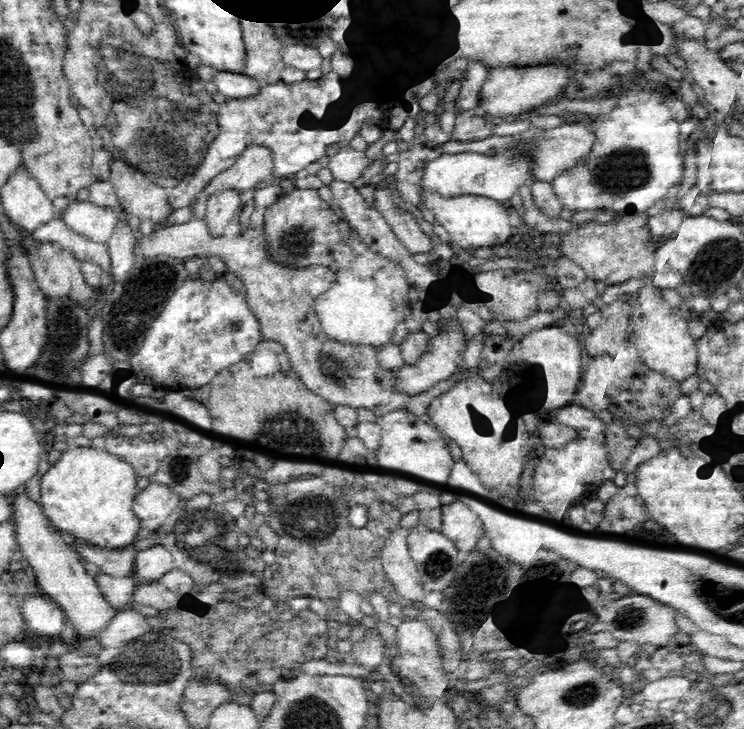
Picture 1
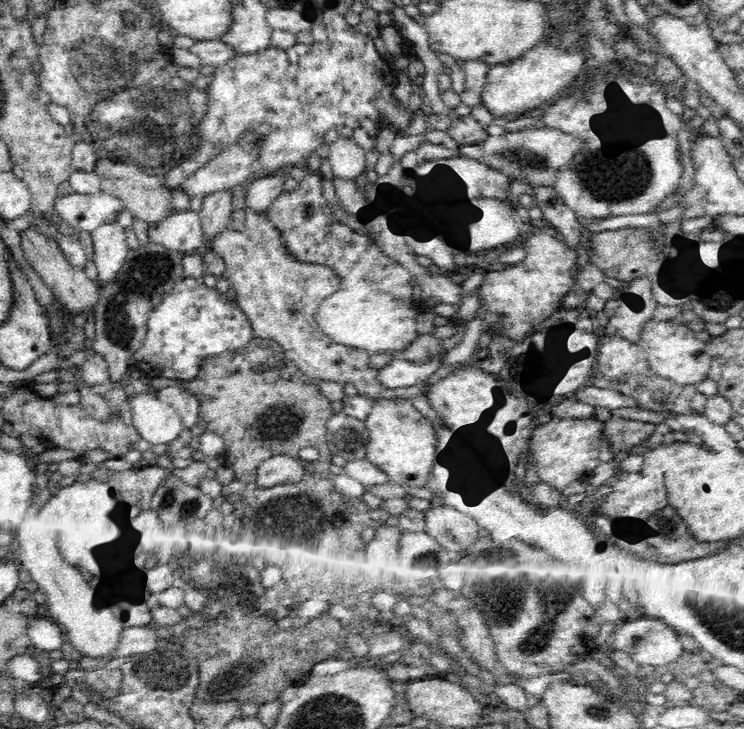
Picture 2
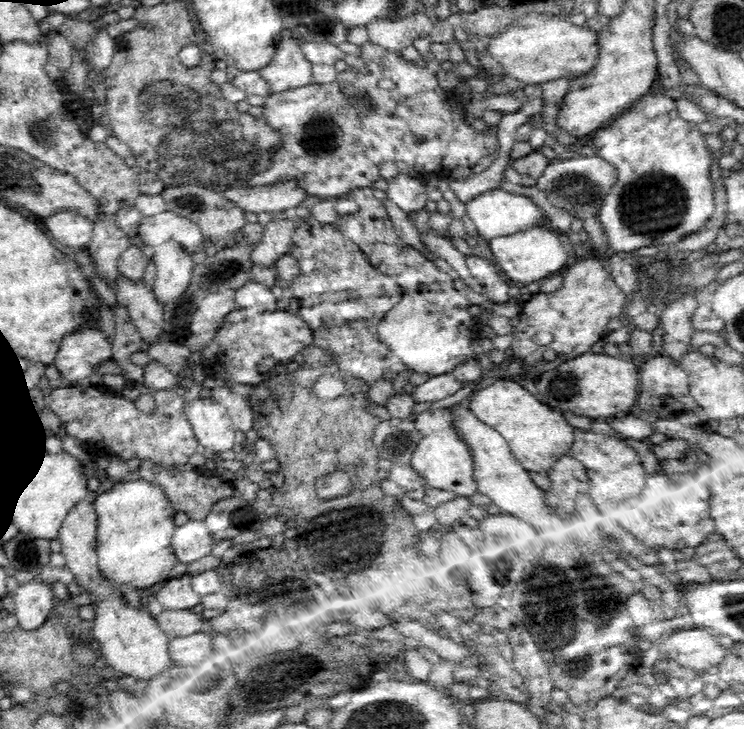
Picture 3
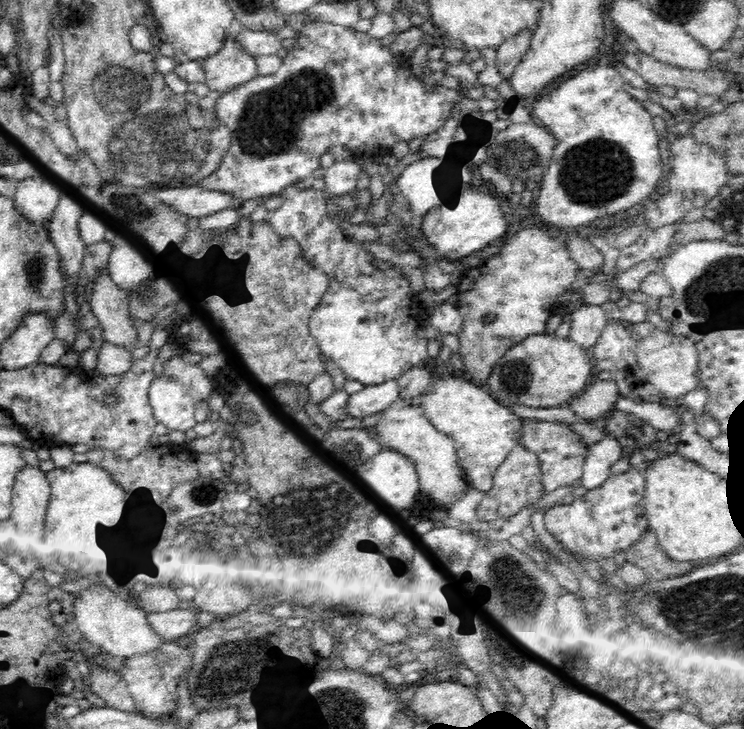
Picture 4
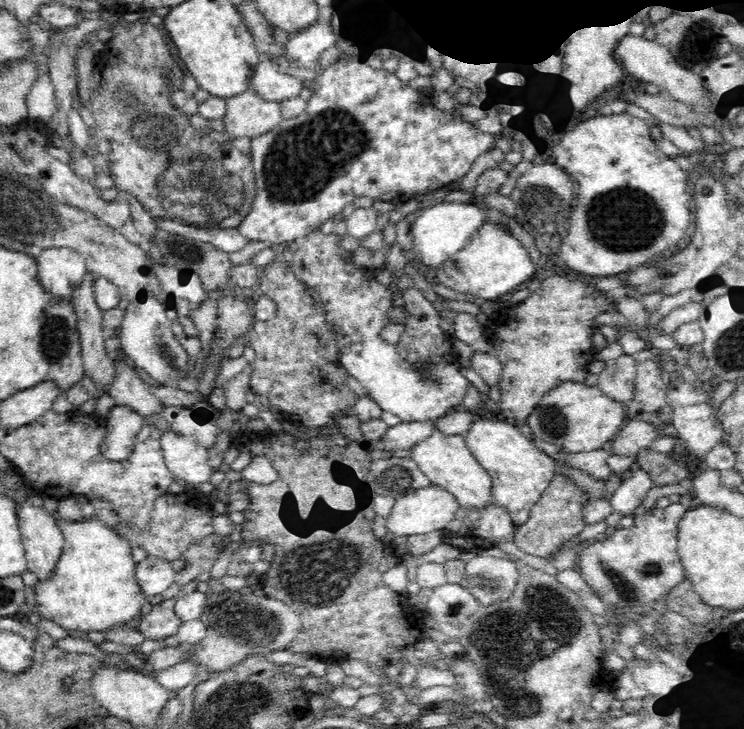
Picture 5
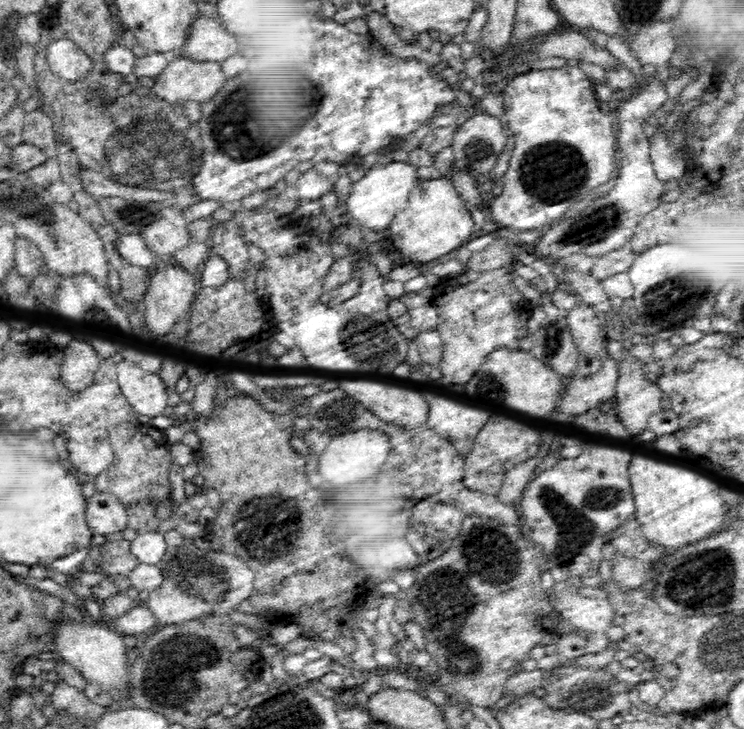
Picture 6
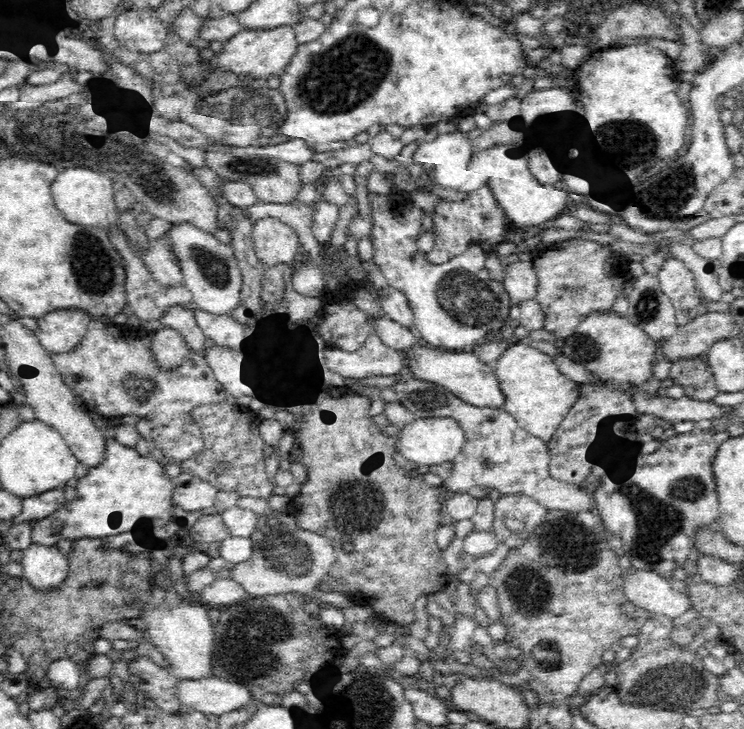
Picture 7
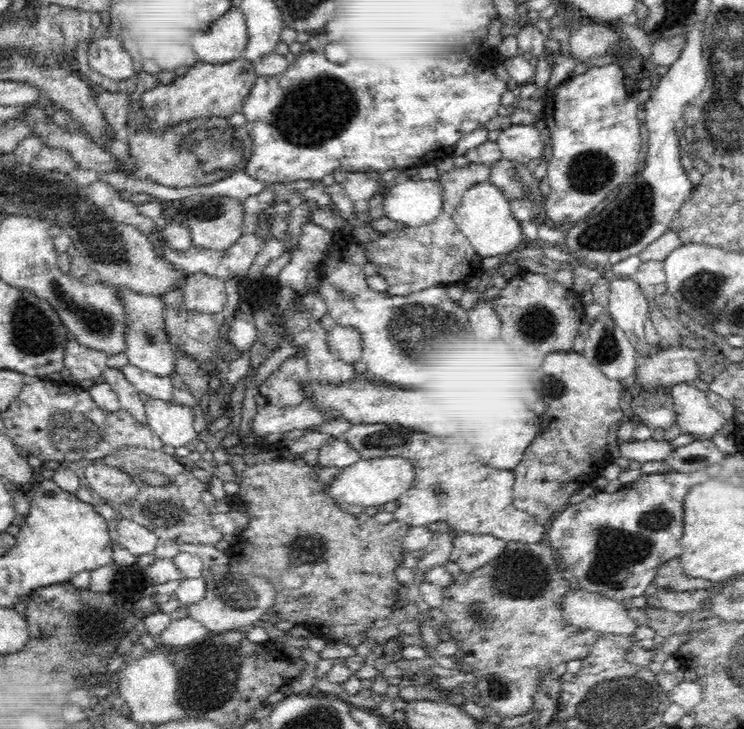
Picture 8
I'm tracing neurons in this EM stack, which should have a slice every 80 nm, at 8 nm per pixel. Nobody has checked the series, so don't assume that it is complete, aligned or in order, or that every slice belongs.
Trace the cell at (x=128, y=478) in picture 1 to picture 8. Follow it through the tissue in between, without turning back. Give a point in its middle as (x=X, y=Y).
(x=61, y=534)

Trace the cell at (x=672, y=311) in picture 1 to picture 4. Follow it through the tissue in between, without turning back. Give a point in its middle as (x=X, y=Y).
(x=671, y=363)

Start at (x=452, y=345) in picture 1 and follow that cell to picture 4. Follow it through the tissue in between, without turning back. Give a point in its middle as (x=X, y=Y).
(x=368, y=401)

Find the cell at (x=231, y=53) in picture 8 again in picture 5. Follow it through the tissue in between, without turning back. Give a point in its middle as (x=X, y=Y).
(x=267, y=82)

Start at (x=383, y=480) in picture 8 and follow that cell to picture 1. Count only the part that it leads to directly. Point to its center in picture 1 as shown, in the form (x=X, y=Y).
(x=414, y=459)

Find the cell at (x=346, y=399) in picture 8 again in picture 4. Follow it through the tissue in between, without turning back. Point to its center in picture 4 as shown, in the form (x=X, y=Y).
(x=402, y=427)

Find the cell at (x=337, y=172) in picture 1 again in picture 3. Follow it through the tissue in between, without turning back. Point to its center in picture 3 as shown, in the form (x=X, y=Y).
(x=409, y=193)

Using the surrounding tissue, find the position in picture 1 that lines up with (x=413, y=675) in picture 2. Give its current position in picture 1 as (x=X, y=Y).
(x=388, y=695)

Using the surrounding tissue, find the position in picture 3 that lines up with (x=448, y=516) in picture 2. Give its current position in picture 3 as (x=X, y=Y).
(x=501, y=521)

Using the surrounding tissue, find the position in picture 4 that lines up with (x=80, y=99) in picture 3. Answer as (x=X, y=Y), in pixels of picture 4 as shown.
(x=32, y=71)

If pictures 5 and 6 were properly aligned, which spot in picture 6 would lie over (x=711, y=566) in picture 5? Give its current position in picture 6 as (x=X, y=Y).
(x=658, y=492)

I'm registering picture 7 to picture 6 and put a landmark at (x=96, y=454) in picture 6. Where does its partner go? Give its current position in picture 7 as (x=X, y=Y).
(x=186, y=435)

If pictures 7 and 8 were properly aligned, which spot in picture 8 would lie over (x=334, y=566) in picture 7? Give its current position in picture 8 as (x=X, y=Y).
(x=281, y=596)

